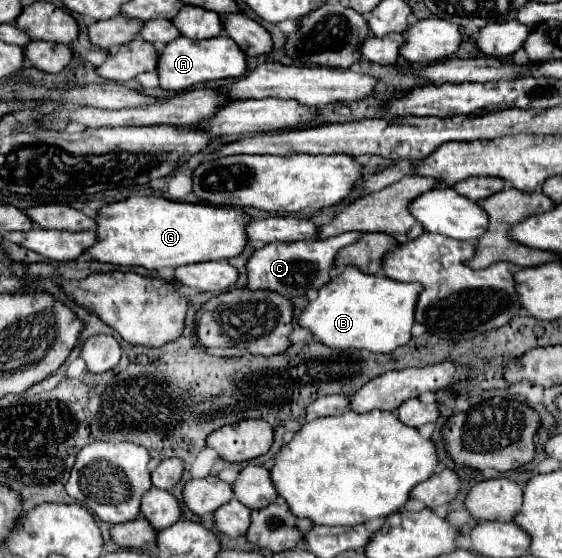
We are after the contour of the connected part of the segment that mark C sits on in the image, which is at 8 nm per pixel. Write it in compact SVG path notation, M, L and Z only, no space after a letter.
M344 232L340 236L332 236L326 240L306 240L292 244L266 244L252 252L246 262L248 288L250 290L272 290L286 298L306 296L312 288L322 288L330 276L328 272L334 268L336 252L360 238L360 232Z

